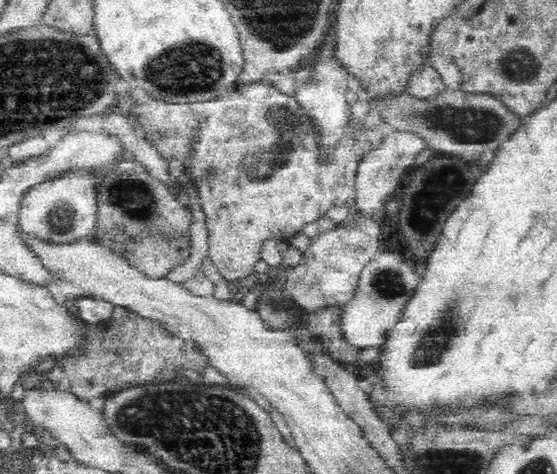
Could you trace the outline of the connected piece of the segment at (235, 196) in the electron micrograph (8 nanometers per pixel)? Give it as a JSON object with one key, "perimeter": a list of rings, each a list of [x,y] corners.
{"perimeter":[[[255,81],[253,83],[245,83],[244,85],[238,85],[235,92],[227,92],[223,94],[221,98],[211,99],[209,102],[158,102],[150,97],[145,97],[140,102],[134,105],[128,105],[129,115],[132,117],[135,125],[138,125],[138,129],[141,130],[162,130],[162,132],[168,132],[170,134],[164,139],[157,139],[150,143],[157,148],[157,150],[165,156],[167,160],[169,158],[175,158],[175,156],[185,156],[187,152],[187,132],[185,132],[185,114],[191,114],[191,116],[197,116],[197,114],[203,114],[203,124],[201,124],[201,132],[199,132],[199,138],[193,146],[193,170],[195,170],[194,188],[198,192],[200,197],[200,204],[203,212],[207,217],[207,229],[209,230],[209,257],[211,261],[215,263],[221,276],[228,281],[231,286],[234,286],[238,281],[245,280],[247,276],[254,272],[254,265],[261,260],[260,249],[262,248],[263,242],[269,238],[277,238],[283,240],[290,240],[293,236],[301,232],[305,224],[309,224],[316,220],[319,220],[326,214],[326,212],[333,206],[349,207],[355,204],[356,197],[356,176],[359,165],[361,164],[362,158],[373,148],[377,148],[383,140],[383,130],[381,126],[377,124],[369,124],[367,120],[363,126],[357,126],[355,130],[355,124],[351,124],[351,114],[347,118],[347,124],[343,126],[343,134],[339,136],[339,142],[331,148],[331,150],[324,150],[324,146],[320,144],[320,132],[318,132],[318,126],[310,118],[304,108],[299,104],[299,101],[287,94],[281,93],[271,82]]]}

